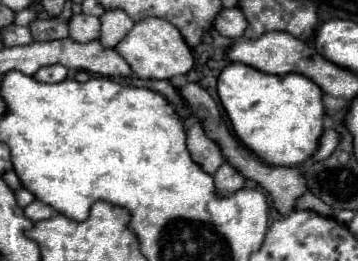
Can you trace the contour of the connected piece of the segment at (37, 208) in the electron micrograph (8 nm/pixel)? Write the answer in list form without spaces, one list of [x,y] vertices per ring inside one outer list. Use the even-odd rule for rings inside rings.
[[[34,200],[32,204],[28,204],[28,206],[24,208],[24,214],[26,214],[32,222],[40,222],[40,220],[52,218],[56,212],[54,212],[48,204],[44,204],[44,202],[40,202],[40,200]]]

